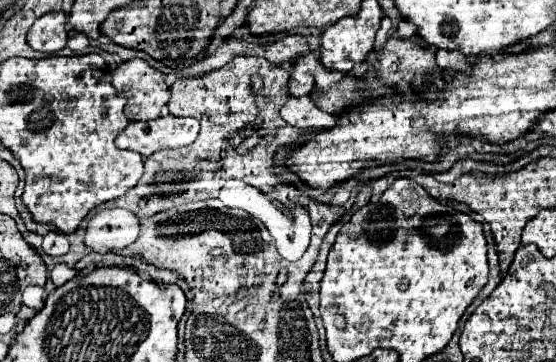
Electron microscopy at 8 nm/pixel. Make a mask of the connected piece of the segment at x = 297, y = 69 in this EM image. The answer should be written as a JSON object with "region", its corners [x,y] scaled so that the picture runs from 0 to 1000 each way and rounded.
{"region":[[[565,146],[536,157],[536,169],[529,174],[529,191],[522,202],[522,224],[518,224],[518,251],[525,268],[558,262],[558,251],[565,246],[565,196],[572,180],[576,180],[576,169],[568,163]]]}

